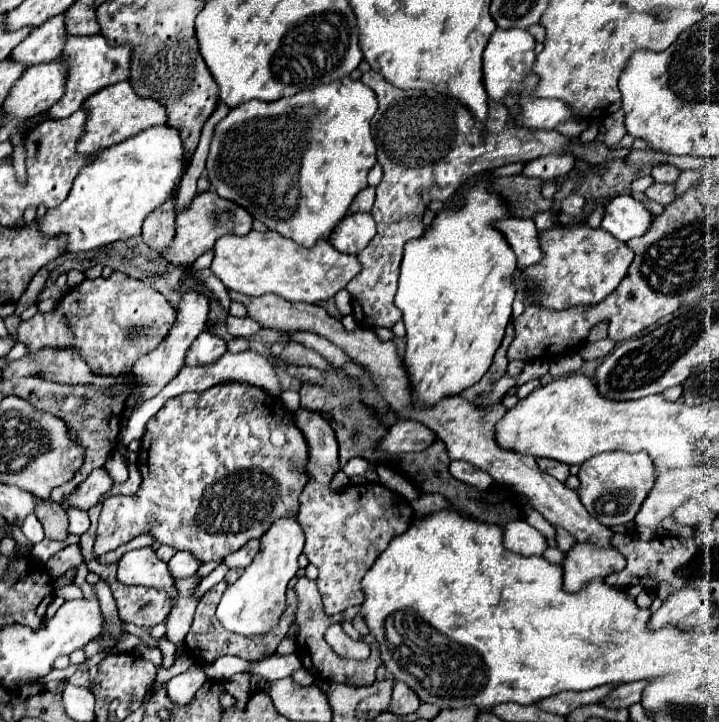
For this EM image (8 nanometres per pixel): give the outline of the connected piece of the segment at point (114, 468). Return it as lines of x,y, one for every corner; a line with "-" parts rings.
117,450
107,458
105,470
107,470
109,476
113,478
113,482
123,482
123,480
127,480
127,476
129,476
129,474
127,474
127,464
125,464
121,452
117,452

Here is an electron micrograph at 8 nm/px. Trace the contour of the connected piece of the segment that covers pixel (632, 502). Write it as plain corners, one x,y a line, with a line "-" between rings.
647,452
597,454
585,464
581,464
581,470
577,476
581,480
581,486
577,490
581,504
587,508
587,512
591,512
591,516
595,516
601,524
607,524
607,526
633,522
647,492
651,490
651,484
655,482
653,462
647,456

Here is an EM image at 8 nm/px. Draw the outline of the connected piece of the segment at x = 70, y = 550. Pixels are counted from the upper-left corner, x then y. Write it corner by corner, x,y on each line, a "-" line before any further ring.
71,544
71,546
65,546
63,550
59,550
57,554
53,554
47,562
47,568
49,568
49,574
51,576
61,576
63,572
67,572
69,568
77,568
85,562
83,558
83,552
81,552
81,546
79,544

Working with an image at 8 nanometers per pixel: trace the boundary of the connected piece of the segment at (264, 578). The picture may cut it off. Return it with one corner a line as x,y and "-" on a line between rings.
295,518
277,520
261,538
261,550
255,560
245,568
241,578
231,584
219,606
217,606
217,620
229,632
241,636
263,636
277,626
283,610
287,608
286,591
289,581
297,572
297,558
303,550
305,538

